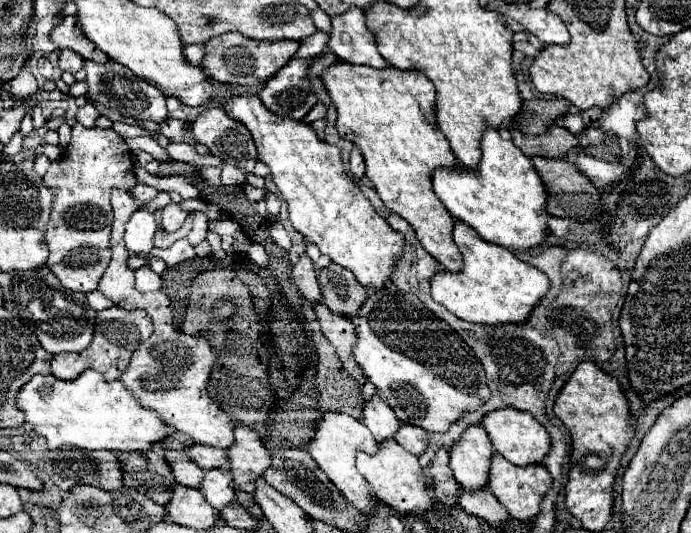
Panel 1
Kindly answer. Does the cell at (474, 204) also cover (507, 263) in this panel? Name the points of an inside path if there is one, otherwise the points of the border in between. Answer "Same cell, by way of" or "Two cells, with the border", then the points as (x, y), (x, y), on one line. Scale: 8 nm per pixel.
Two cells, with the border (456, 220), (472, 227), (483, 241), (494, 243), (494, 246), (505, 247), (506, 250), (513, 250), (514, 252)

